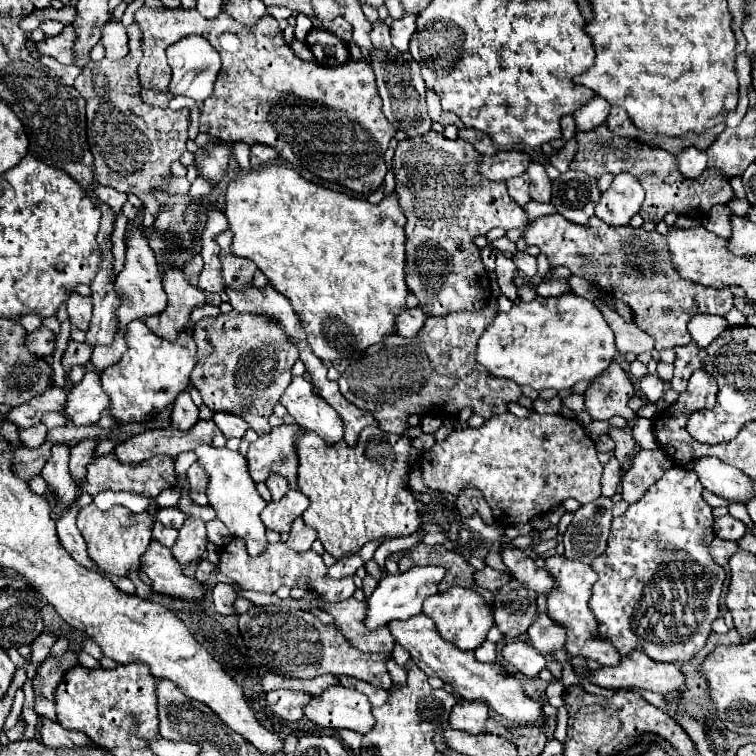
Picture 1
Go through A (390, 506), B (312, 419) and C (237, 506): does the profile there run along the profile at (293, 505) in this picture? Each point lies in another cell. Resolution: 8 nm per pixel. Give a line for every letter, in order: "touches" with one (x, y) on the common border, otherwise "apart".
A: touches (307, 498)
B: apart
C: touches (260, 517)

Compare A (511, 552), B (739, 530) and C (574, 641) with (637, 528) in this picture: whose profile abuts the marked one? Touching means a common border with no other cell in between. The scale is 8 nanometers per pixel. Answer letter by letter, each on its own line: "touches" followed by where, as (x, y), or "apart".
A: apart
B: touches (712, 528)
C: touches (595, 618)

